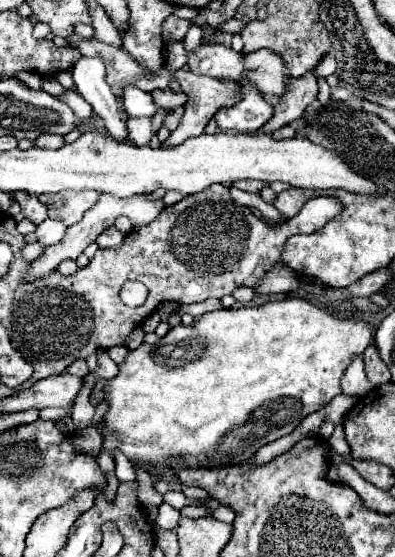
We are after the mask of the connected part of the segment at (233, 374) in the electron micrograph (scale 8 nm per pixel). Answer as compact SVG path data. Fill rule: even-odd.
M289 297L289 299L281 299L281 301L269 301L261 307L241 307L241 309L221 309L221 311L211 311L205 313L201 317L195 319L193 327L185 327L185 325L177 325L173 327L163 339L159 339L155 345L147 345L143 343L141 347L129 351L125 363L119 367L119 375L109 379L105 383L105 399L109 403L109 411L105 413L105 443L103 449L107 449L113 455L115 447L121 447L121 451L127 455L129 461L141 461L141 463L163 463L165 459L177 455L177 457L185 457L185 461L189 461L189 465L205 465L205 467L217 467L217 465L237 465L237 463L245 463L247 459L251 459L259 447L281 439L283 435L289 435L295 427L301 425L301 421L319 411L321 407L325 407L333 397L337 397L341 393L341 377L345 373L345 369L349 367L349 363L353 361L353 357L361 355L367 345L373 343L373 325L351 315L351 317L337 317L335 313L329 313L327 309L313 305L305 299L299 297Z

